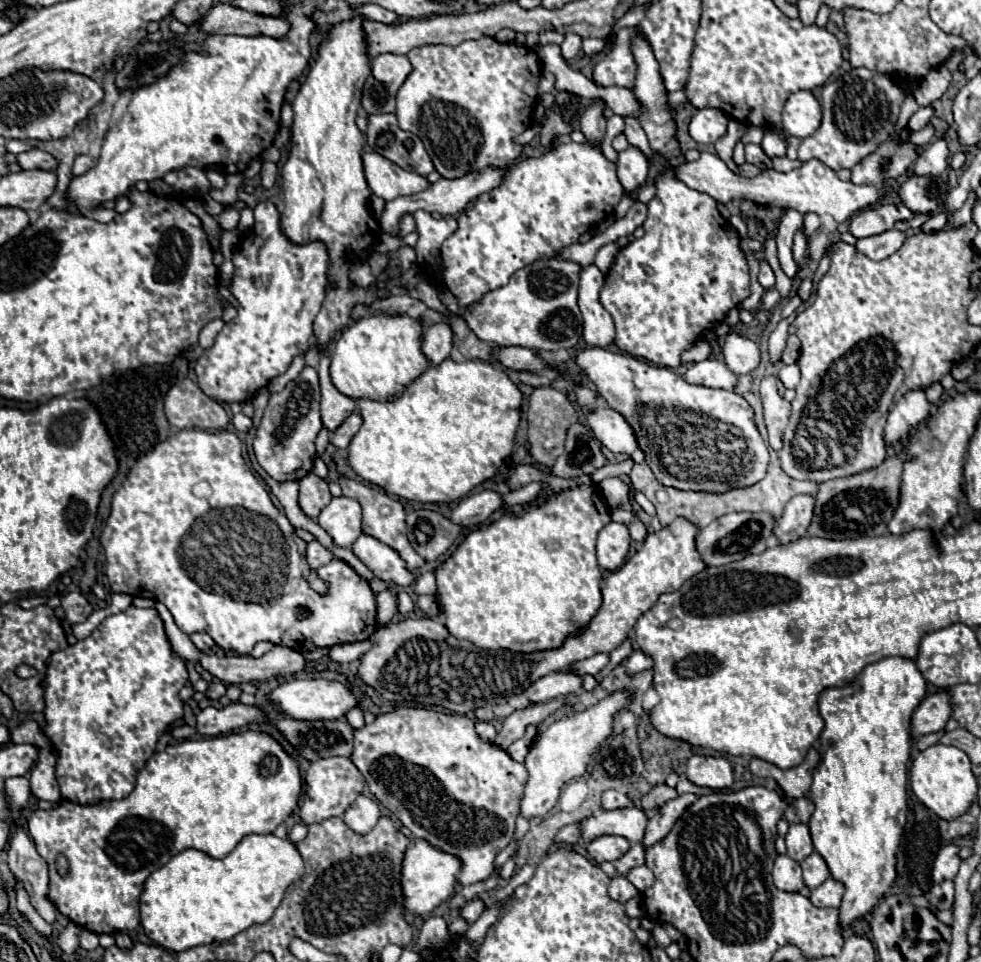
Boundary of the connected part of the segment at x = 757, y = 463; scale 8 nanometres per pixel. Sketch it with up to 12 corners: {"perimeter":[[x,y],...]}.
{"perimeter":[[605,348],[575,364],[663,486],[725,494],[769,466],[753,408]]}

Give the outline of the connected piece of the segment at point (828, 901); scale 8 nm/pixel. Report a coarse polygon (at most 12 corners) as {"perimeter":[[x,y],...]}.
{"perimeter":[[827,878],[811,890],[809,900],[817,908],[839,908],[843,884]]}

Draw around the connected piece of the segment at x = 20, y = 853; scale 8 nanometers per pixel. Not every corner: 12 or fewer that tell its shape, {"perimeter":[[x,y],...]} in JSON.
{"perimeter":[[15,830],[7,864],[25,884],[45,922],[55,920],[47,900],[47,862],[23,830]]}

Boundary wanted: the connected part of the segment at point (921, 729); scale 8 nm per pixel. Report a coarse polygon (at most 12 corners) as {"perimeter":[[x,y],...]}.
{"perimeter":[[949,692],[923,698],[913,712],[913,736],[943,730],[953,708]]}

